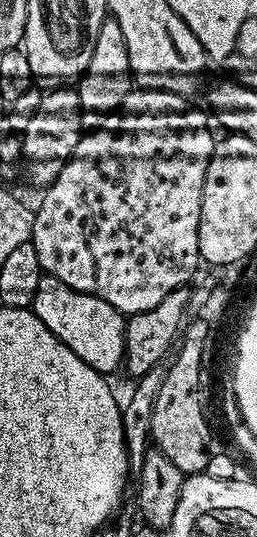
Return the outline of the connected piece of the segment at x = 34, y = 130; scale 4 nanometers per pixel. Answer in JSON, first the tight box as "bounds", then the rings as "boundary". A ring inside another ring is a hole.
{"bounds":[19,85,83,189],"boundary":[[[57,85],[54,91],[46,90],[39,101],[39,109],[27,121],[23,134],[19,139],[19,151],[25,155],[25,171],[29,179],[38,189],[44,189],[55,181],[55,177],[63,169],[63,165],[75,153],[75,145],[79,145],[83,134],[81,127],[81,102],[79,93],[72,86]]]}

